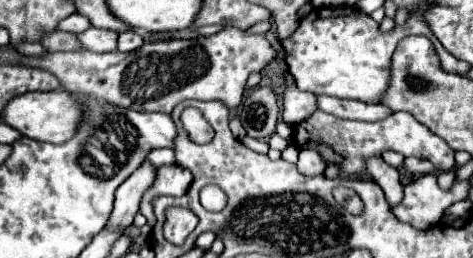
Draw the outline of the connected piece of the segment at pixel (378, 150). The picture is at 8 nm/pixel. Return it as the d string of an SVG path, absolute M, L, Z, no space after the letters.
M316 110L304 122L294 126L292 140L300 150L316 150L326 162L326 166L338 168L340 176L354 176L354 178L364 176L366 160L372 156L380 156L386 150L400 152L402 156L426 158L436 166L436 170L450 170L456 166L454 150L440 136L432 134L412 114L406 112L392 112L388 118L378 122L354 122Z

